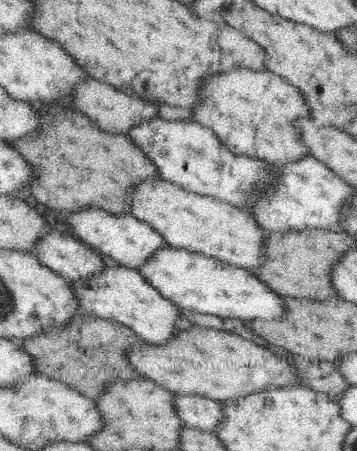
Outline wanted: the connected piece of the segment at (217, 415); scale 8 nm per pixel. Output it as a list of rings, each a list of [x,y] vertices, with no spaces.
[[[176,394],[175,410],[187,427],[215,432],[226,418],[221,401],[197,394]]]

